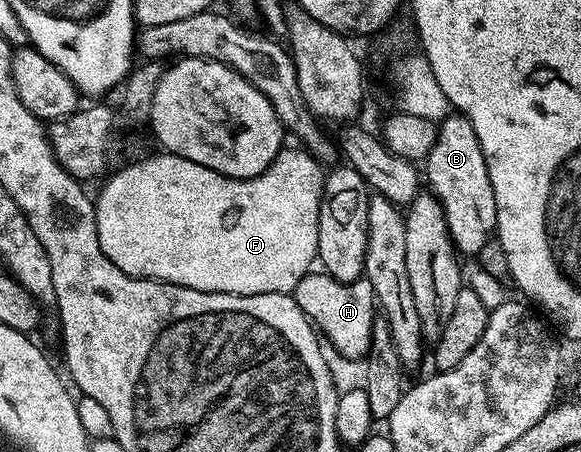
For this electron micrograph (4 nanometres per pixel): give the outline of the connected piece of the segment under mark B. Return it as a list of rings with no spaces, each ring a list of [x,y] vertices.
[[[453,111],[441,118],[437,127],[435,147],[431,147],[429,156],[423,162],[423,177],[439,204],[443,207],[443,215],[447,219],[449,234],[453,247],[458,254],[480,254],[481,248],[490,244],[497,228],[497,208],[495,207],[495,191],[491,187],[491,179],[487,171],[487,163],[483,155],[483,147],[479,147],[479,135],[475,135],[475,127],[460,113]]]

